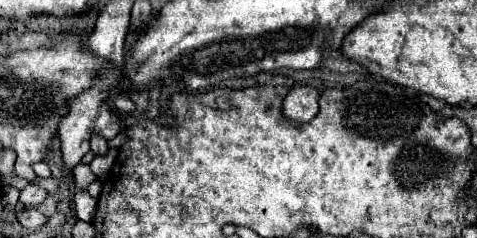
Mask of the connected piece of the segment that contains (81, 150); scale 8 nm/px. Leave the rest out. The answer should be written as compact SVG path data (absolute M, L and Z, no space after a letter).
M104 69L100 73L100 77L96 79L94 87L82 95L78 95L72 103L70 103L70 113L66 117L62 117L60 121L60 143L62 143L62 157L64 163L74 167L80 163L80 159L90 151L90 137L92 135L102 135L106 139L114 139L120 133L120 121L114 117L114 113L108 109L108 105L104 103L104 89L108 89L110 85L114 85L118 81L118 73L120 71L112 71L112 69Z

